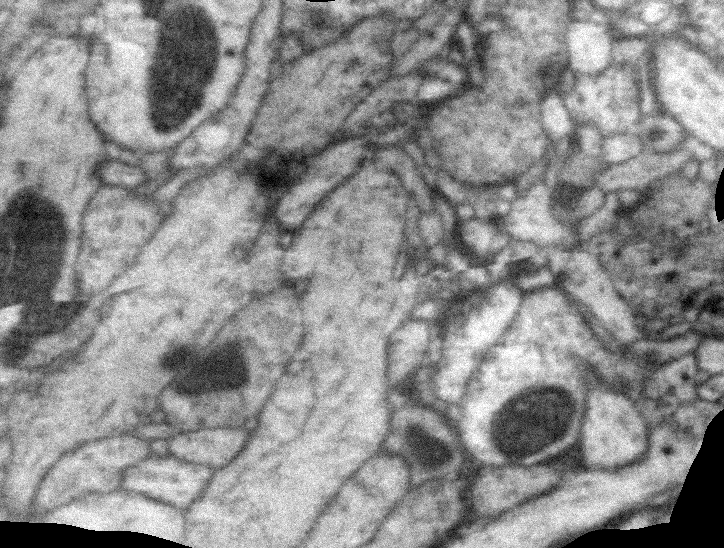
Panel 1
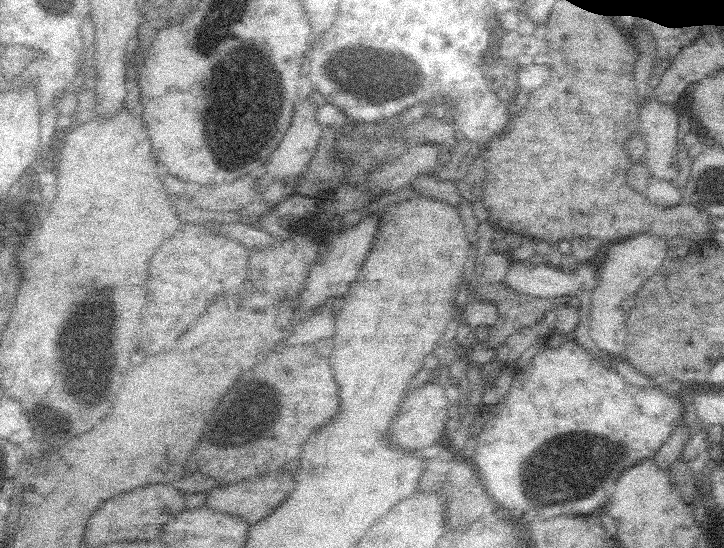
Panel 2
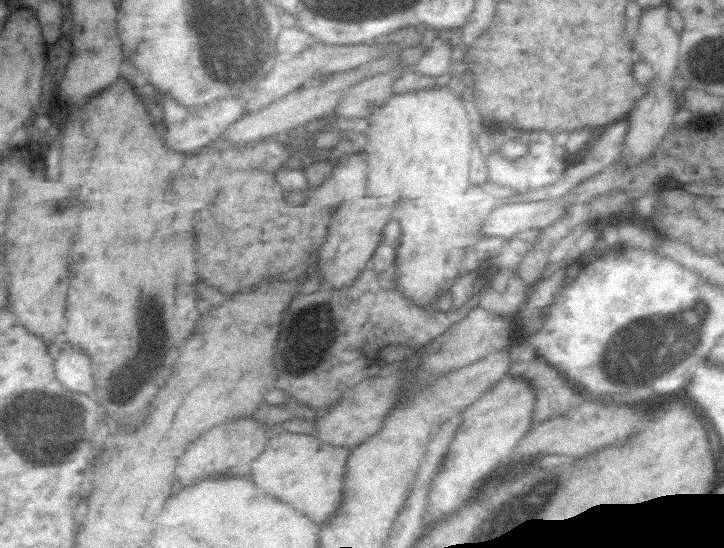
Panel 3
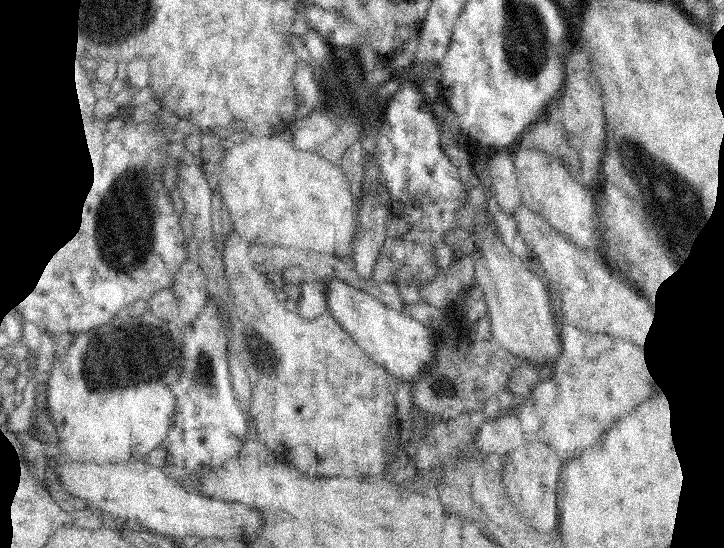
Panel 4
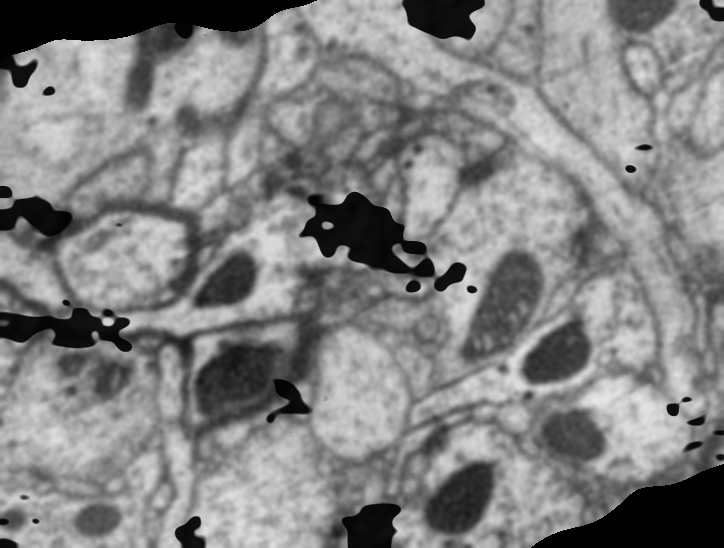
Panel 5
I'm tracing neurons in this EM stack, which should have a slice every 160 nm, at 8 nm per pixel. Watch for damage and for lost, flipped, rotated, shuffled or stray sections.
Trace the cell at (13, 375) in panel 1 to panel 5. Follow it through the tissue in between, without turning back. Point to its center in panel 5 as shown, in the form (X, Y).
(642, 67)

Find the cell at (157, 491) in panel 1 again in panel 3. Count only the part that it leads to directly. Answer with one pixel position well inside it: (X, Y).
(311, 474)

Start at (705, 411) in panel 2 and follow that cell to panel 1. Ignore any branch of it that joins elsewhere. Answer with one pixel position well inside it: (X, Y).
(715, 355)

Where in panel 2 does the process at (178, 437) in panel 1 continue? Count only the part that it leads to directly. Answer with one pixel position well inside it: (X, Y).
(256, 499)

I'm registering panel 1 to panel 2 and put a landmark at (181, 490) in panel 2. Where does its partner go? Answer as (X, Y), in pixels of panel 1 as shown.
(158, 430)

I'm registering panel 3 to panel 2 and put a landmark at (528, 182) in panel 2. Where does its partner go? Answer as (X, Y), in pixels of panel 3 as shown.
(526, 81)

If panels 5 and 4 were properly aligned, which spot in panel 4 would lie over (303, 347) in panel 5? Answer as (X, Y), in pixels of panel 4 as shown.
(329, 170)

